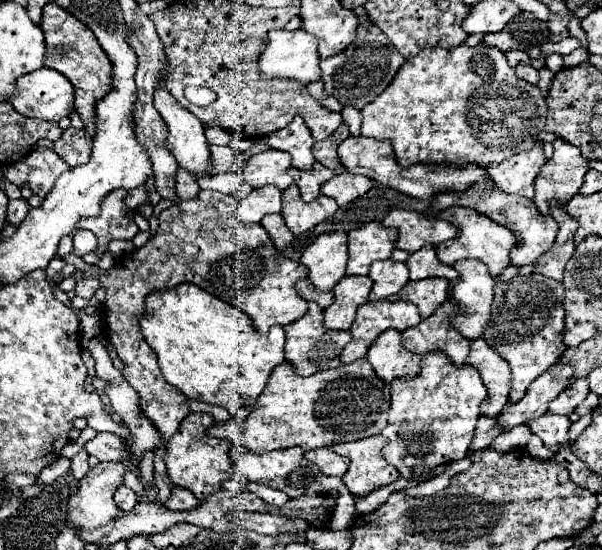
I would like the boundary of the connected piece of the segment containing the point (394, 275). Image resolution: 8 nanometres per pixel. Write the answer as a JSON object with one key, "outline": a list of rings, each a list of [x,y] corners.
{"outline":[[[385,259],[385,261],[375,261],[371,265],[369,277],[373,279],[369,301],[379,301],[389,295],[395,295],[409,281],[409,271],[405,263]]]}

